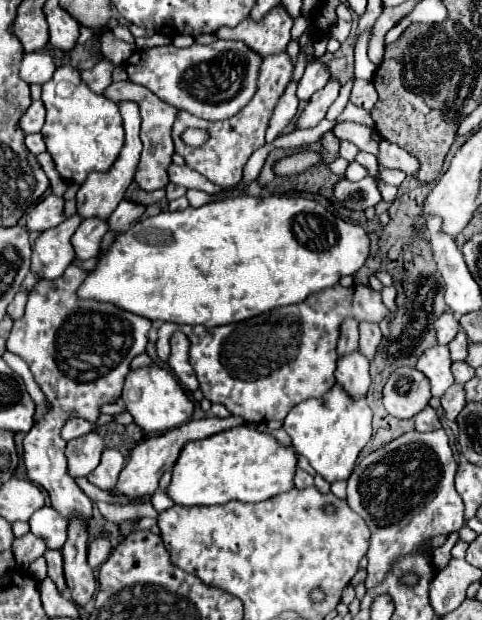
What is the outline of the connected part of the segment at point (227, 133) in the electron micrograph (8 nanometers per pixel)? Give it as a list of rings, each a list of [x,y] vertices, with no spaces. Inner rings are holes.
[[[280,52],[278,56],[266,56],[262,60],[262,66],[260,66],[260,78],[258,78],[256,96],[236,116],[232,116],[232,118],[228,118],[224,122],[208,122],[208,120],[192,116],[186,110],[178,110],[176,122],[172,126],[172,140],[174,140],[176,152],[186,160],[186,166],[194,168],[196,172],[206,176],[210,182],[214,182],[220,188],[236,186],[240,182],[240,178],[242,178],[242,168],[248,162],[248,158],[252,156],[252,152],[258,150],[260,146],[264,146],[264,134],[266,134],[270,116],[272,116],[280,96],[284,94],[288,82],[292,80],[292,74],[294,74],[294,64],[292,64],[288,52]],[[186,128],[204,128],[204,130],[210,132],[210,140],[204,146],[192,148],[192,146],[184,144],[182,138],[180,138],[180,134]]]

